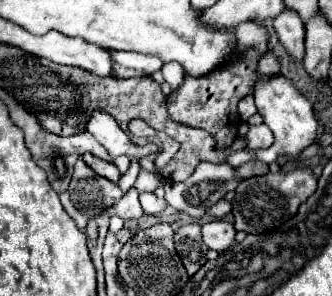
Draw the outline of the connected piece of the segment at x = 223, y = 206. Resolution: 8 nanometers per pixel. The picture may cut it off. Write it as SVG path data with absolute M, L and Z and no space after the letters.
M231 194L225 196L223 200L215 202L211 208L207 208L207 214L215 216L215 218L225 218L229 212L231 212Z

